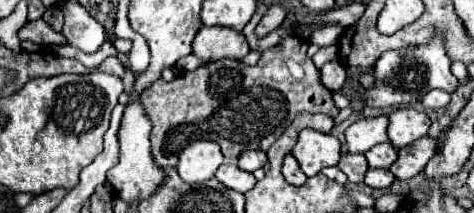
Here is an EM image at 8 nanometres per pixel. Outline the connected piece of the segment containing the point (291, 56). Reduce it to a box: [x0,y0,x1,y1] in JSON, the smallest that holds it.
[140,32,336,166]

